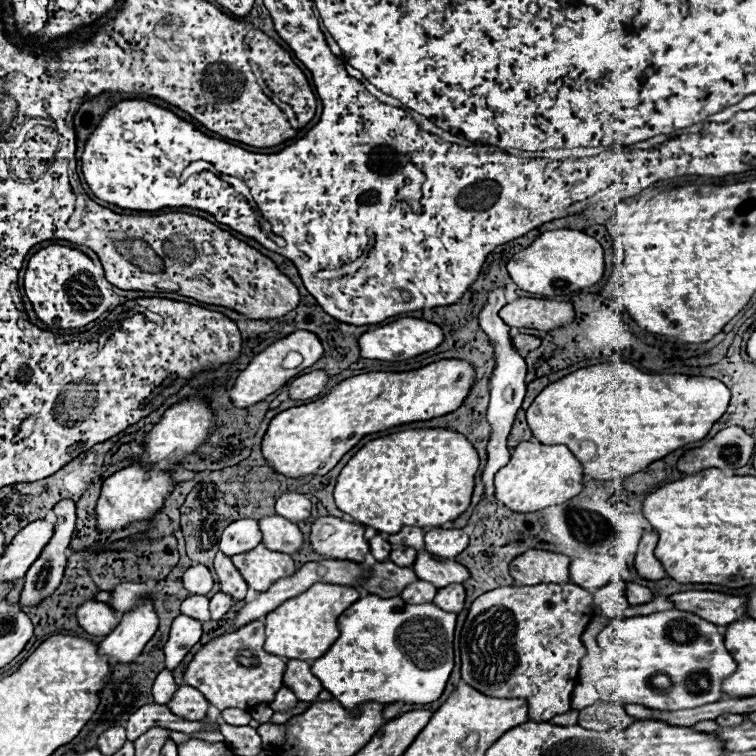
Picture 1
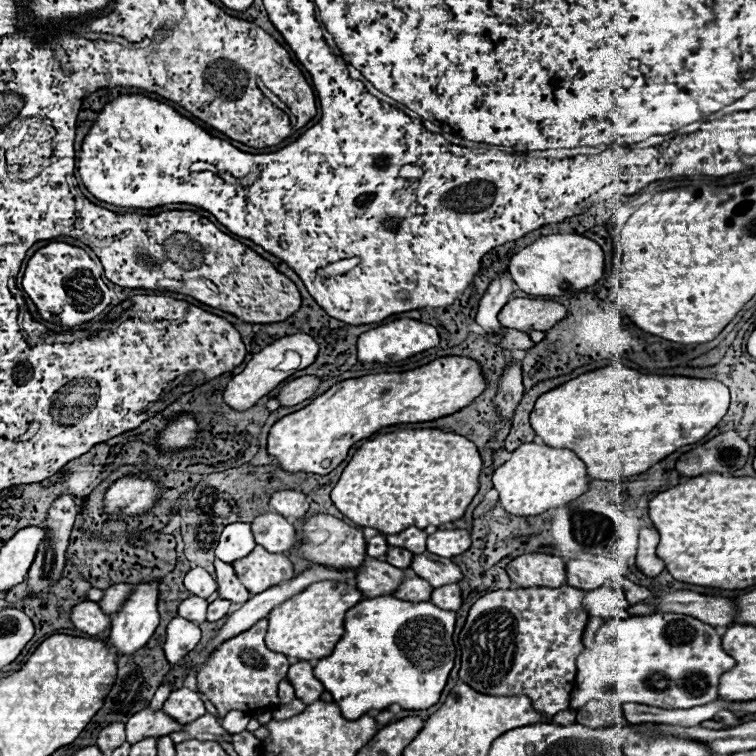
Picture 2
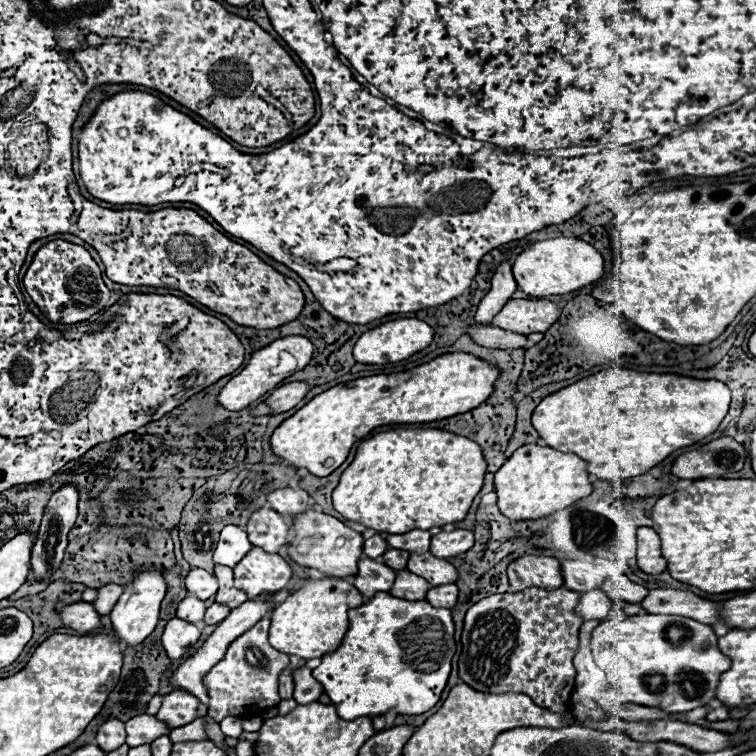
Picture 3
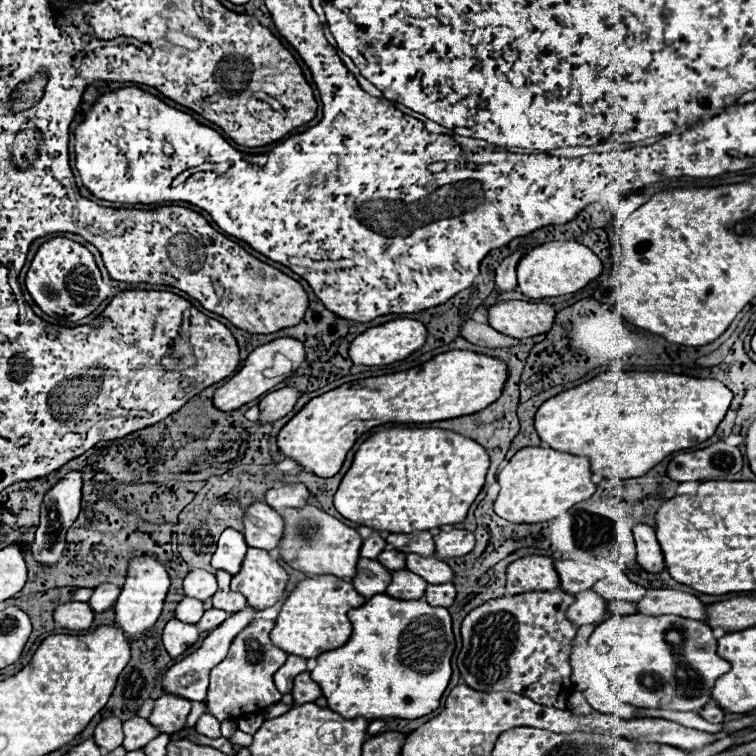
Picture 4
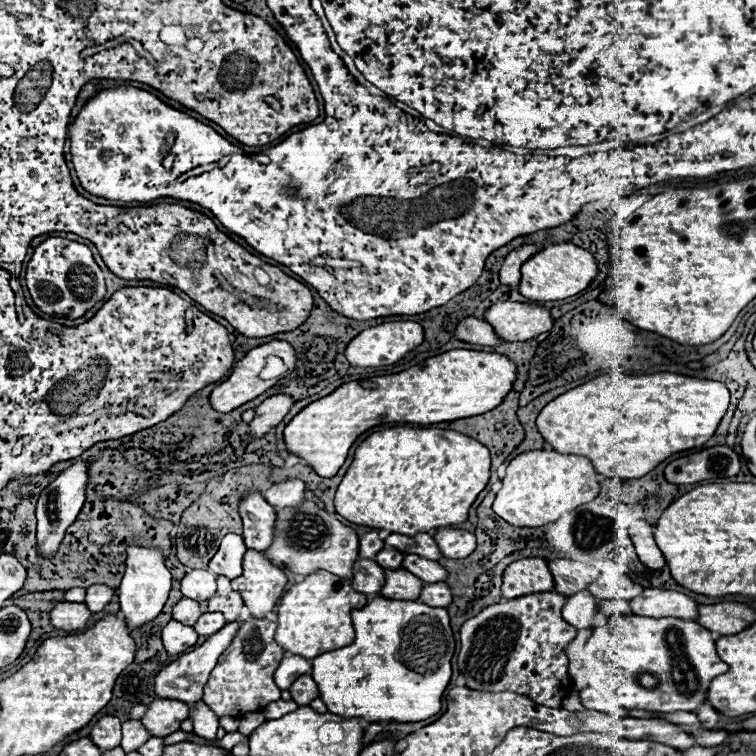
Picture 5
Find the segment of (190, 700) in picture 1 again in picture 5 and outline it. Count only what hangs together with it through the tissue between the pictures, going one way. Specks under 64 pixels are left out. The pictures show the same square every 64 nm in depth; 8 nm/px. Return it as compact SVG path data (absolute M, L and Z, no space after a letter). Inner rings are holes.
M158 698L148 704L148 712L142 718L152 736L168 736L180 730L180 724L188 718L188 704L170 698Z

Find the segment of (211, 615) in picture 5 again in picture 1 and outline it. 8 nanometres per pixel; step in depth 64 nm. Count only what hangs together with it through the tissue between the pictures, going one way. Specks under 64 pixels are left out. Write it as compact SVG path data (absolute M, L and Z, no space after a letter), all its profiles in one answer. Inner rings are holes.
M216 592L212 598L210 598L210 612L212 612L212 620L220 620L228 610L230 606L234 604L234 600L226 594L226 592Z

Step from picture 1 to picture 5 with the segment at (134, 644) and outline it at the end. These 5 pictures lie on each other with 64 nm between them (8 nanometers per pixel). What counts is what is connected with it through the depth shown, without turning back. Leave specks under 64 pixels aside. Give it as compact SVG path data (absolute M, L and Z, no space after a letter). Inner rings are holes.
M130 546L128 548L128 558L126 558L126 574L122 578L122 584L118 586L118 598L120 598L120 612L124 614L126 626L130 630L136 630L150 620L154 620L168 598L172 584L172 576L168 568L164 566L164 556L154 550L154 548L140 548L140 546Z

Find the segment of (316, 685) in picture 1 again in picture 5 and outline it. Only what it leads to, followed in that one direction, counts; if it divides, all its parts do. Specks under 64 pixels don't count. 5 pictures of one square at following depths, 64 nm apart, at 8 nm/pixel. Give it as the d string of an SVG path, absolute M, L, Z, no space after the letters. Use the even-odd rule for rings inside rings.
M310 674L300 676L300 678L290 686L290 694L292 694L292 700L294 700L298 706L310 704L314 698L320 696L318 686L316 686L316 682L312 680Z

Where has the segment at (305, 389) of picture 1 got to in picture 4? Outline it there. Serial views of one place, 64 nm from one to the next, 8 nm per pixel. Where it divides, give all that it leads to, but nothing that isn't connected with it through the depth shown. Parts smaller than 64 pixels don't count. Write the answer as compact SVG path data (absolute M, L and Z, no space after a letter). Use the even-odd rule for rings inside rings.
M290 386L266 394L264 400L260 402L260 410L262 410L260 422L274 422L274 420L286 416L294 408L298 398L300 398L300 390L290 388Z

